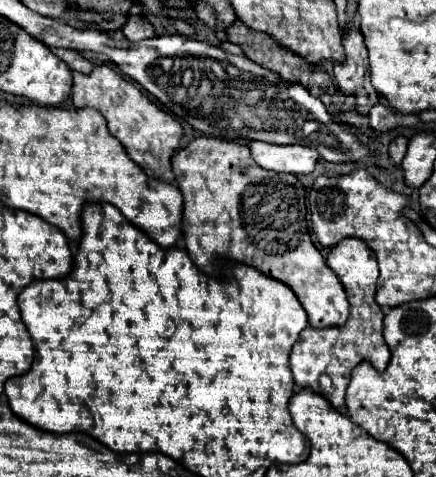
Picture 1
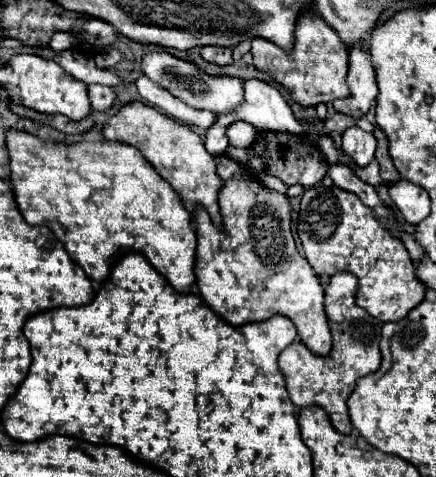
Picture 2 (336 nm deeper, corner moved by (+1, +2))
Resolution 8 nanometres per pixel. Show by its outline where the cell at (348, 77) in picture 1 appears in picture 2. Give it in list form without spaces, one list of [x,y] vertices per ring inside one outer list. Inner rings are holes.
[[[353,126],[353,128],[347,128],[343,132],[343,144],[341,146],[359,166],[367,166],[375,156],[377,140],[371,132],[365,132],[359,126]]]

